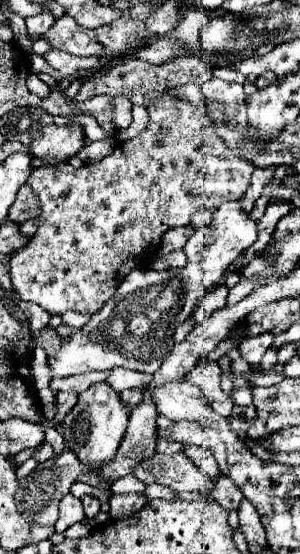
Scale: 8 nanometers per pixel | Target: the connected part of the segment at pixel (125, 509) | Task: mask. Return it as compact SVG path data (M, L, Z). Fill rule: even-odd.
M130 493L130 495L112 495L110 497L110 519L124 519L142 509L148 499L144 493Z

